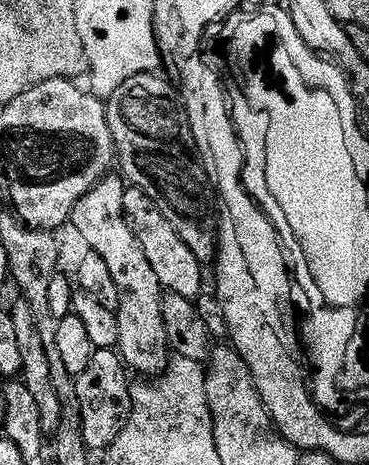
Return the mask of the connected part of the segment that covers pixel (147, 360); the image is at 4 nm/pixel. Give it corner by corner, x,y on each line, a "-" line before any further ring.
121,177
101,178
90,191
76,204
72,215
72,226
87,242
93,253
104,256
116,280
118,289
117,316
120,324
120,340
116,347
123,362
131,371
139,370
142,376
157,376
168,365
170,342
164,328
162,311
163,289
152,264
144,254
134,235
134,227
128,217
128,186

